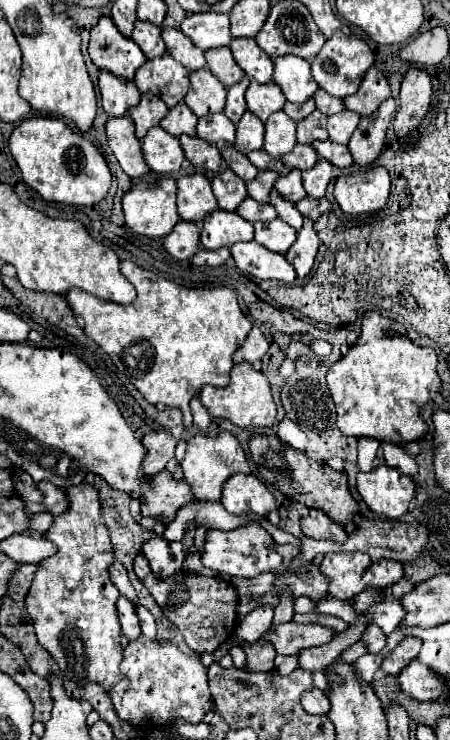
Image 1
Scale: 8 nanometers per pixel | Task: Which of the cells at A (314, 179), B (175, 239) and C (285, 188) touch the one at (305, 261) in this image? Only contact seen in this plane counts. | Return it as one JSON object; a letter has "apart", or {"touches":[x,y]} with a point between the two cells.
{"A":"apart","B":"apart","C":"apart"}

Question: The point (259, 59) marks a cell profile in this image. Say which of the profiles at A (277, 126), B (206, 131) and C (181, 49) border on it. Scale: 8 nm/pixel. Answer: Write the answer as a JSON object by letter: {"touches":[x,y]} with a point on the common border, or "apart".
{"A":"apart","B":"apart","C":"apart"}

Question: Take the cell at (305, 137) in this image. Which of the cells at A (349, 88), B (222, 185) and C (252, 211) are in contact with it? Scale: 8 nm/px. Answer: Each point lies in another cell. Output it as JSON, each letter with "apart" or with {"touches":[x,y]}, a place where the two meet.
{"A":"apart","B":"apart","C":"apart"}

